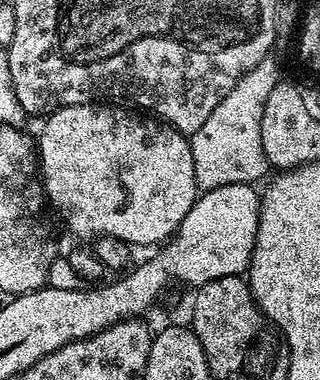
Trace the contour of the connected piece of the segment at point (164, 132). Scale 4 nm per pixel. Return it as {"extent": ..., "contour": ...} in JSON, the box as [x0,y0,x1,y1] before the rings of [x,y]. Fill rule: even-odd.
{"extent":[38,101,198,245],"contour":[[[93,101],[63,107],[43,120],[44,132],[40,139],[38,135],[38,170],[47,202],[68,218],[68,227],[76,235],[109,235],[131,245],[163,244],[176,234],[182,217],[190,213],[198,197],[189,136],[155,118],[139,119],[128,111],[119,111],[119,106],[100,105]]]}

